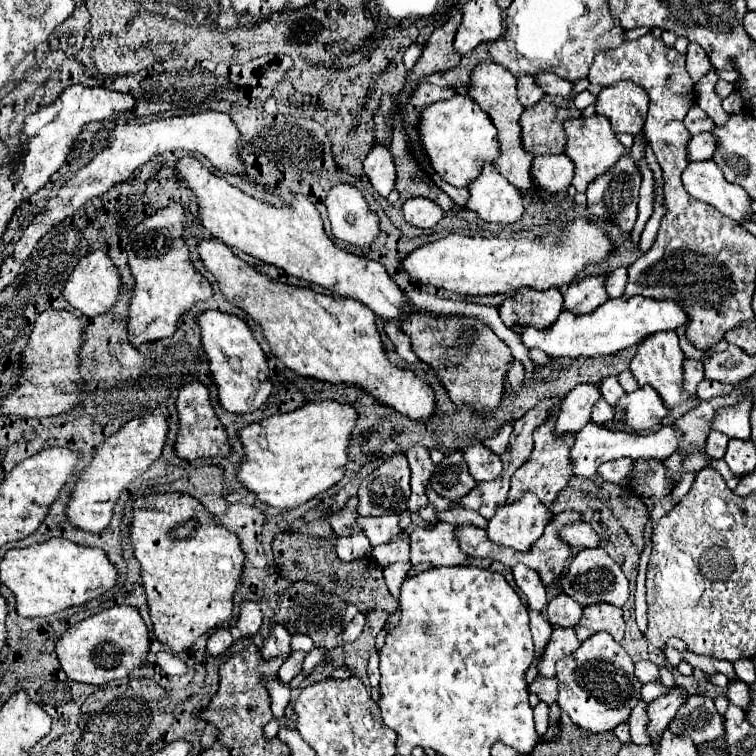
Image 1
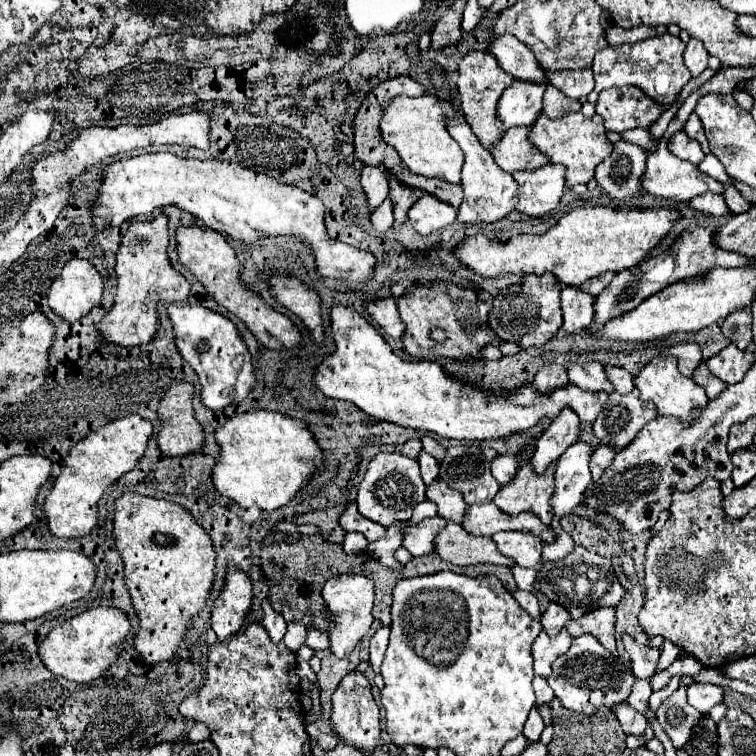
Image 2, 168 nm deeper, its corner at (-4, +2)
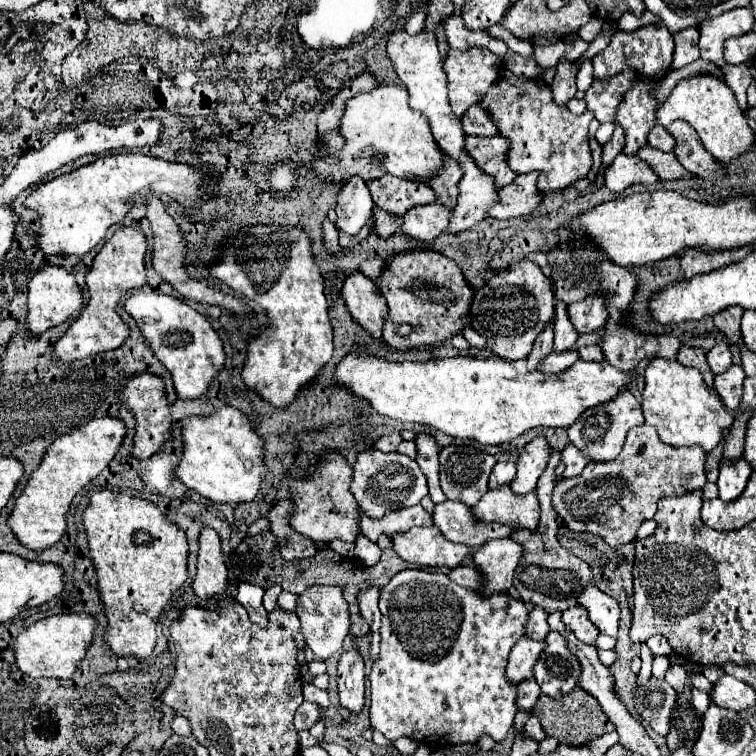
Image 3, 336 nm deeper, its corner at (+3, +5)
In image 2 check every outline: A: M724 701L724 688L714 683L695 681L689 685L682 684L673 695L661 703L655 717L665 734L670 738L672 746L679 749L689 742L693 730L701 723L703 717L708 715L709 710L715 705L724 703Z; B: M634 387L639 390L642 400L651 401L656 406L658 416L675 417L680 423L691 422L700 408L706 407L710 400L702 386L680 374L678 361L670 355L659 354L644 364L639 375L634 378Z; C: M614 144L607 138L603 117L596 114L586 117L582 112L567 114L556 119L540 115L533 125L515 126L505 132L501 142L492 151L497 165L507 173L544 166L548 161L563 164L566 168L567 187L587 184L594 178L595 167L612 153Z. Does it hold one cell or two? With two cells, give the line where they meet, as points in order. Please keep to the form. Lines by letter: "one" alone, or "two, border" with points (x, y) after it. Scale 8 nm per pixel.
A: two, border (685, 685), (687, 701), (705, 715)
B: one
C: two, border (532, 125), (530, 141), (547, 156), (548, 160)

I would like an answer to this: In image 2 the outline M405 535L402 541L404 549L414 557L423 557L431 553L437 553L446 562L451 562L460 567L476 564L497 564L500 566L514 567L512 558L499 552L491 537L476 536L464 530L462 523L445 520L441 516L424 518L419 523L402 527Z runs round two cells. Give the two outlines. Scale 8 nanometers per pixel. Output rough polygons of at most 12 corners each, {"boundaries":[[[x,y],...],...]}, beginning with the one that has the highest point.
{"boundaries":[[[441,516],[402,527],[404,549],[414,557],[436,553],[445,529]],[[447,521],[435,539],[440,558],[460,567],[511,568],[491,537]]]}

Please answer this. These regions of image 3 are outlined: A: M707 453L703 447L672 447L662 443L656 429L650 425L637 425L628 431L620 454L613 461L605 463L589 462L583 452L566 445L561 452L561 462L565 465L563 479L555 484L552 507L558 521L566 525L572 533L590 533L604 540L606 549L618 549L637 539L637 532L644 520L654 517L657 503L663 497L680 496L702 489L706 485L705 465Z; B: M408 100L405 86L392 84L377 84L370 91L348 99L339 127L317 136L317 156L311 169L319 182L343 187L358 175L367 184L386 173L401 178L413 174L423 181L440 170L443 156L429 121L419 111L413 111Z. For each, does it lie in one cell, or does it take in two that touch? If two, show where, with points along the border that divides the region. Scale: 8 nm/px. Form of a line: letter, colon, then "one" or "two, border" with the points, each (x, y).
A: two, border (589, 462), (580, 474), (563, 478)
B: one

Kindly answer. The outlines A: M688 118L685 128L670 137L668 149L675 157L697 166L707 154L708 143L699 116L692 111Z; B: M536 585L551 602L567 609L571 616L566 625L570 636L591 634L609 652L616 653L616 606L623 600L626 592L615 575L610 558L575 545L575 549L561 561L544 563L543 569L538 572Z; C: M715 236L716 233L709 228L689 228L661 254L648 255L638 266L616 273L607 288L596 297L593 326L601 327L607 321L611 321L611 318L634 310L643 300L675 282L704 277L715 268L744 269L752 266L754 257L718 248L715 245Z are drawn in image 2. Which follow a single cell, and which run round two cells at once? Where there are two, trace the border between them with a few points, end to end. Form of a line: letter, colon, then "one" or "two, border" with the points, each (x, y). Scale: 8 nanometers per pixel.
A: two, border (682, 130), (694, 138), (705, 151)
B: two, border (615, 607), (612, 605), (597, 607), (587, 611), (580, 617), (571, 619)
C: one

